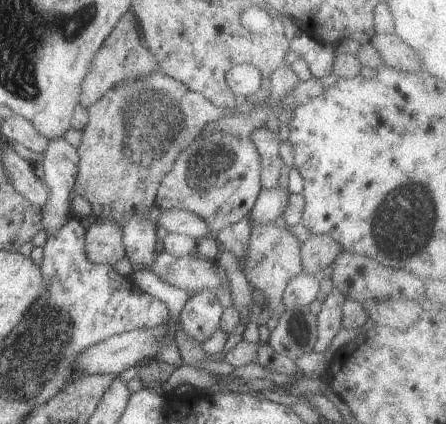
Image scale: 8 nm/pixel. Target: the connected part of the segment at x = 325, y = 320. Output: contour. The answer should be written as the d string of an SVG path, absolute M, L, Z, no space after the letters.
M335 287L331 294L326 296L322 305L317 305L317 341L314 345L315 353L325 353L330 347L333 338L341 331L342 309L346 301L346 294Z

